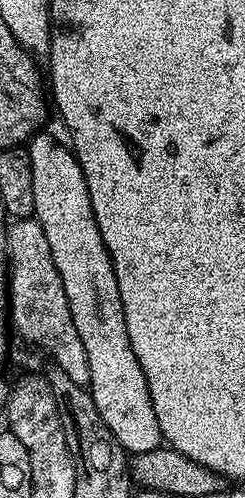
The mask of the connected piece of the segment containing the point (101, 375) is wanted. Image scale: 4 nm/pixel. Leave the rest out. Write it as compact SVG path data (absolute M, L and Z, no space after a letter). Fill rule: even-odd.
M47 132L36 134L28 139L26 149L30 156L30 172L34 172L34 217L42 224L42 232L46 236L46 241L50 243L50 252L54 256L54 266L58 268L58 274L62 276L62 284L66 288L70 316L74 316L74 328L78 328L78 336L82 336L82 344L86 347L86 361L90 364L90 384L86 389L91 392L94 404L98 407L98 413L102 415L102 420L106 420L106 428L110 428L110 432L114 432L114 440L118 440L118 444L129 455L135 456L142 452L154 452L161 449L164 437L158 428L158 416L154 416L154 404L150 400L150 388L146 384L146 372L142 372L142 364L138 364L138 356L134 356L130 332L126 332L126 316L122 308L122 292L118 292L118 276L114 276L112 257L102 240L102 232L98 232L98 220L94 216L94 208L90 204L90 188L86 188L86 176L71 149L65 143L63 146L52 134L47 134Z

